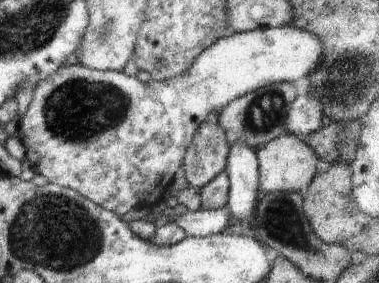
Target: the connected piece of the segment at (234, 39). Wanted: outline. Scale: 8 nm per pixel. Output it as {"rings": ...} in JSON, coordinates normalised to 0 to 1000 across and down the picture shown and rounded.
{"rings":[[[768,88],[739,95],[694,95],[691,102],[641,110],[607,120],[604,127],[583,131],[570,141],[551,170],[541,173],[507,226],[493,254],[480,265],[459,269],[443,286],[393,286],[380,293],[361,272],[340,269],[319,251],[269,251],[261,244],[237,244],[219,230],[172,230],[156,247],[124,265],[116,279],[100,283],[90,314],[90,329],[77,364],[69,399],[50,424],[50,484],[66,516],[66,565],[74,565],[82,594],[95,615],[113,615],[129,647],[145,647],[164,661],[182,661],[214,682],[214,693],[232,696],[251,721],[266,724],[274,739],[288,739],[293,749],[306,749],[325,763],[330,749],[340,749],[346,735],[356,735],[372,714],[398,714],[398,707],[438,707],[435,678],[456,643],[456,622],[478,572],[483,551],[491,551],[512,481],[520,473],[522,449],[544,431],[544,420],[570,392],[588,392],[604,364],[625,353],[633,339],[652,336],[660,325],[678,322],[689,307],[704,307],[720,293],[776,293],[776,286],[815,269],[836,233],[847,205],[852,205],[852,148],[815,110],[778,99]]]}

